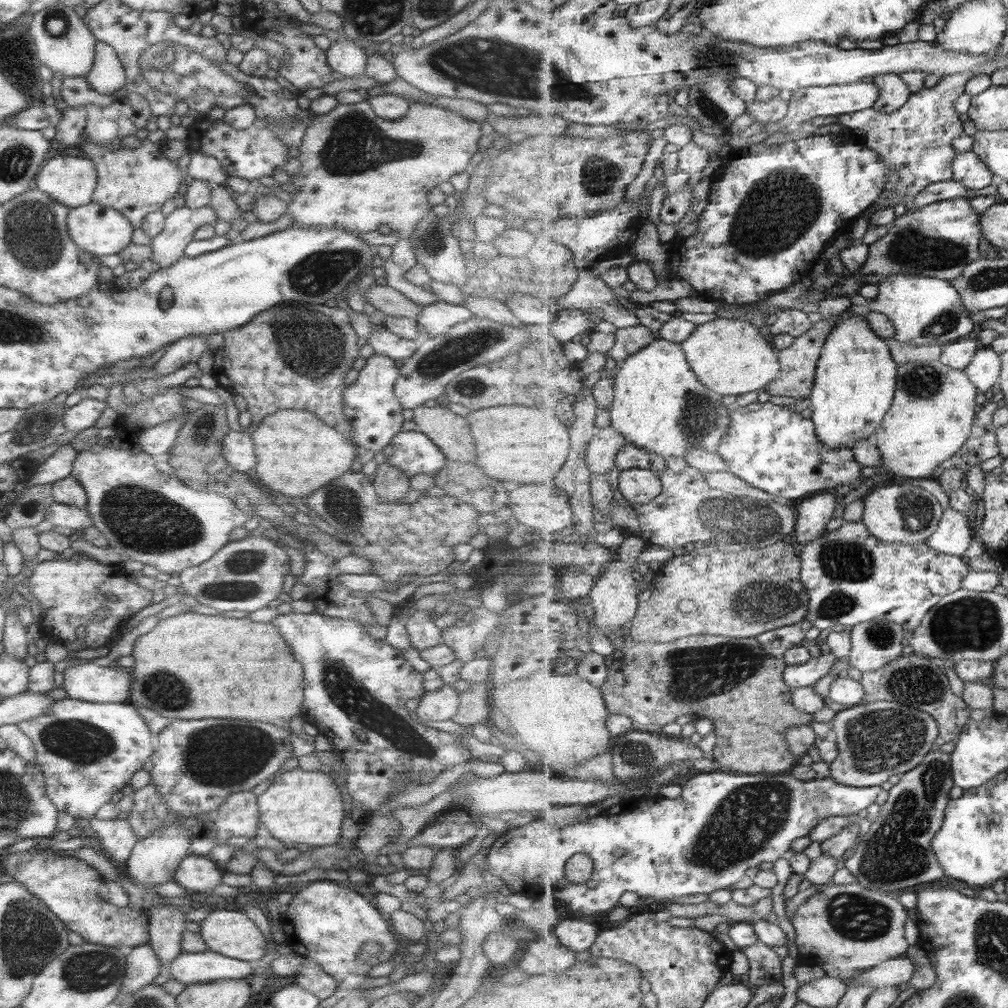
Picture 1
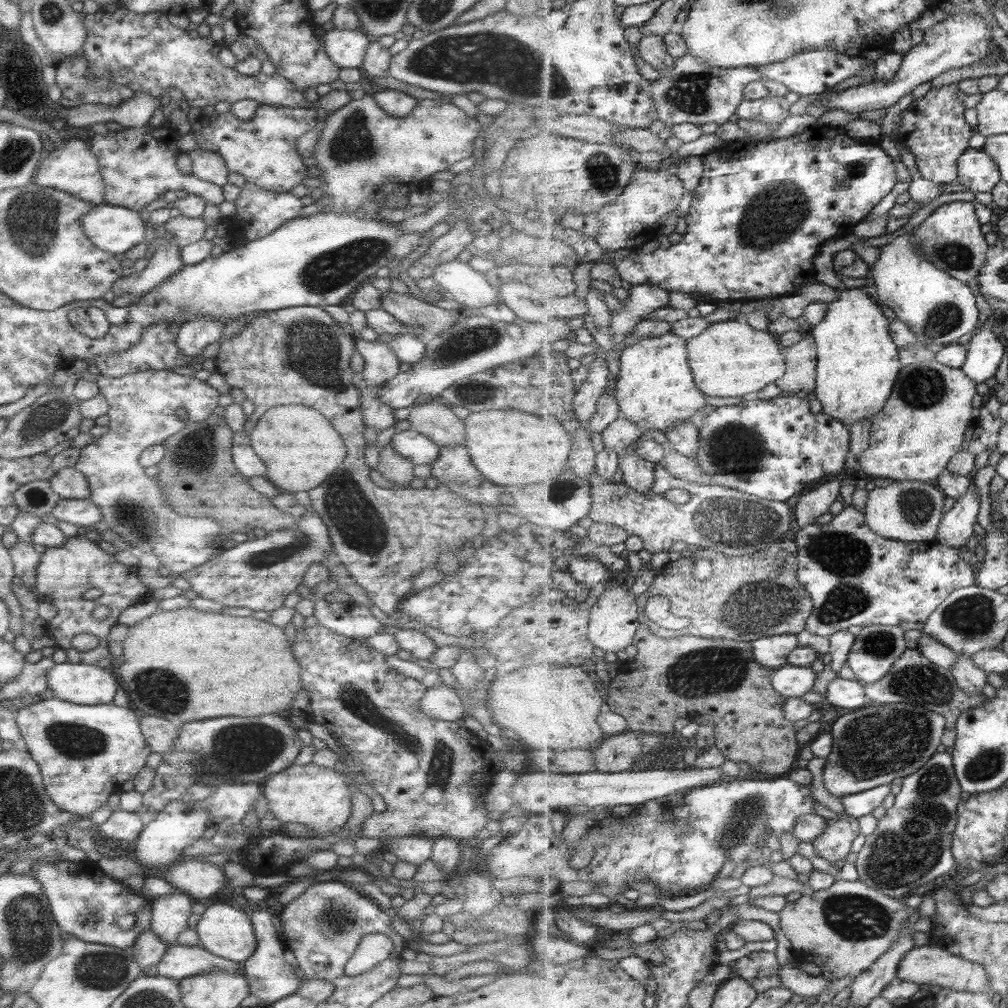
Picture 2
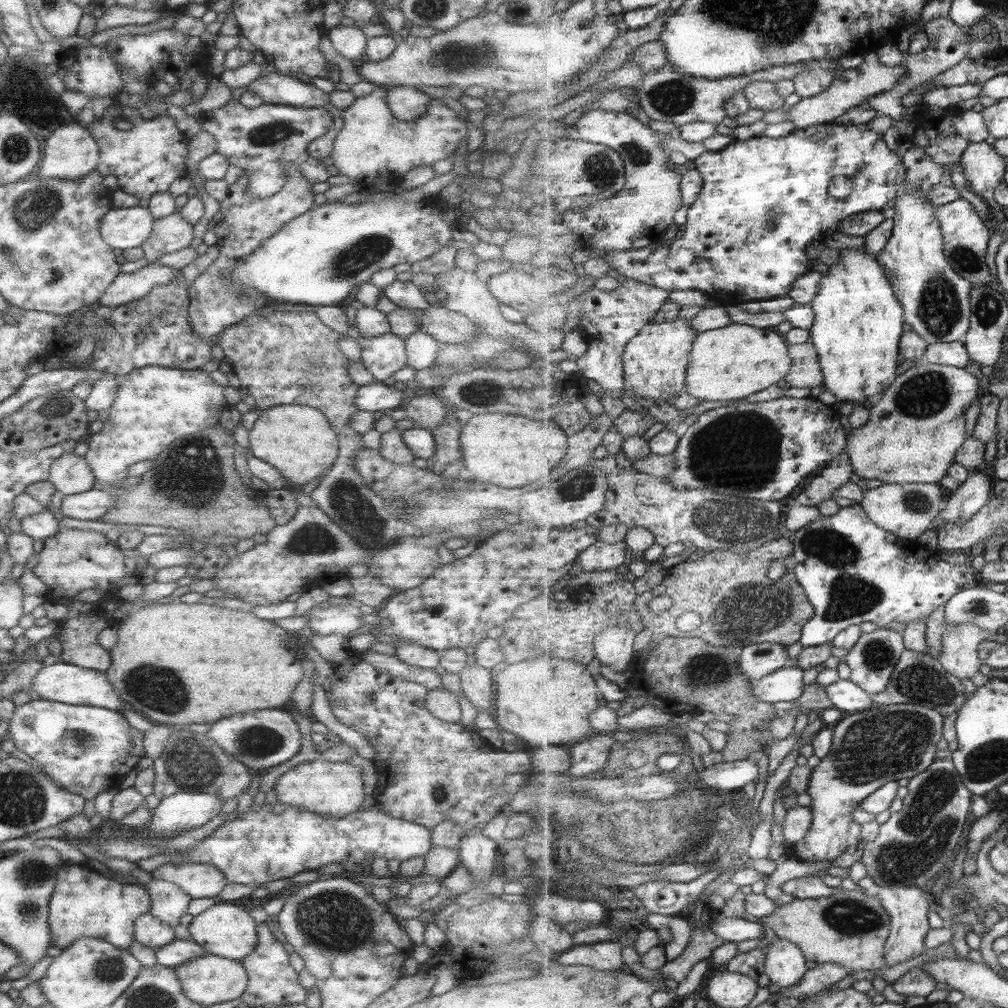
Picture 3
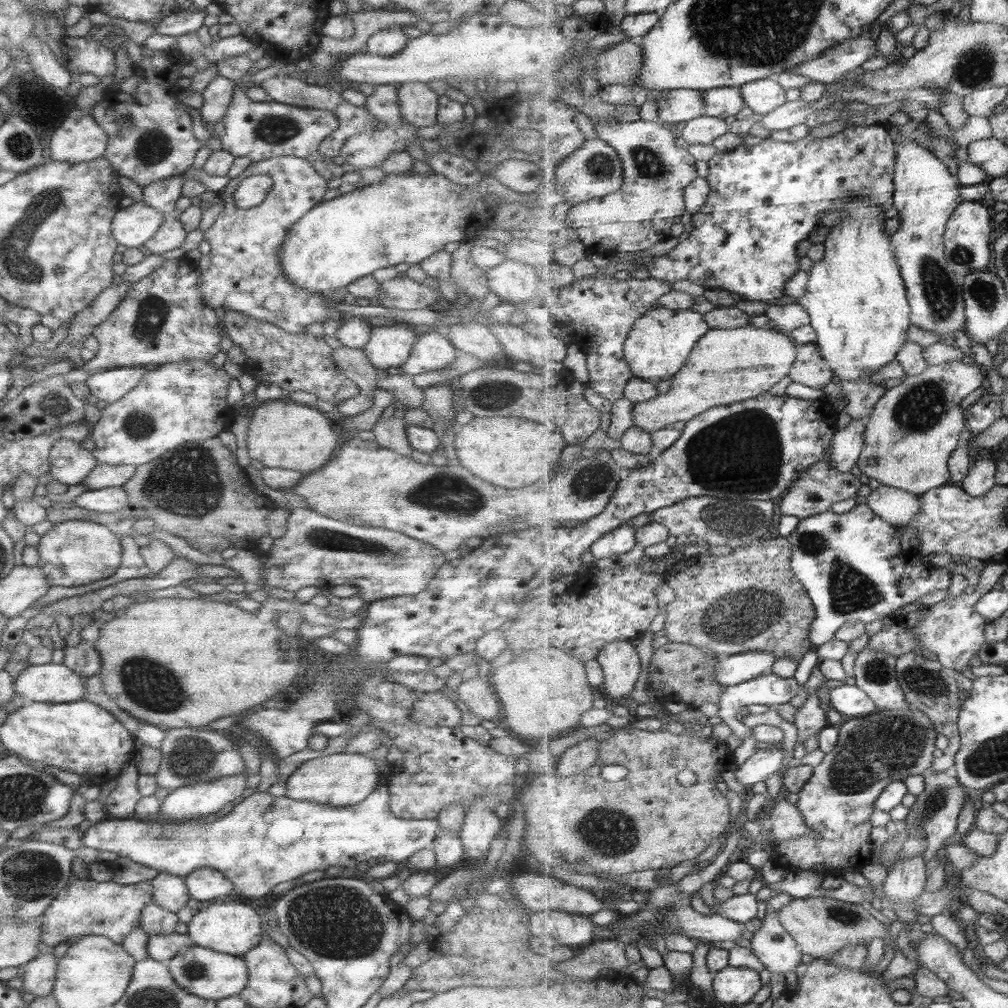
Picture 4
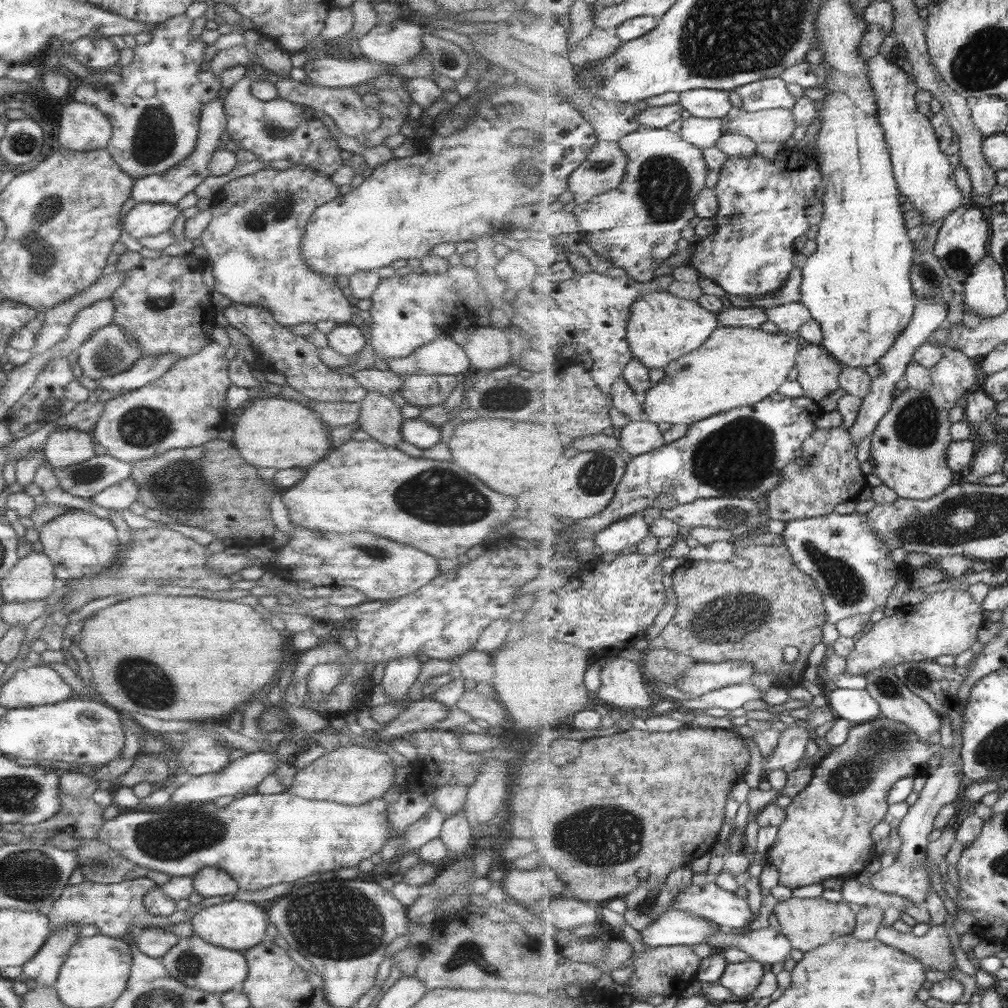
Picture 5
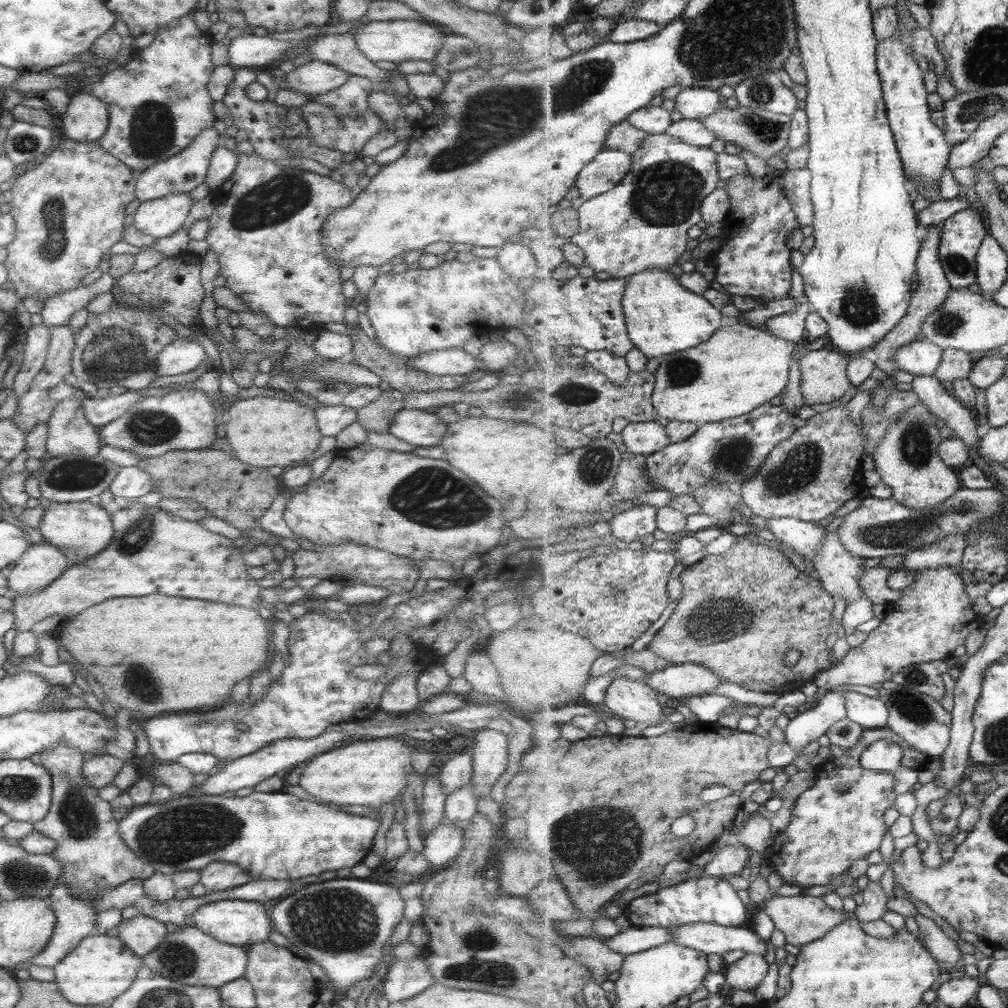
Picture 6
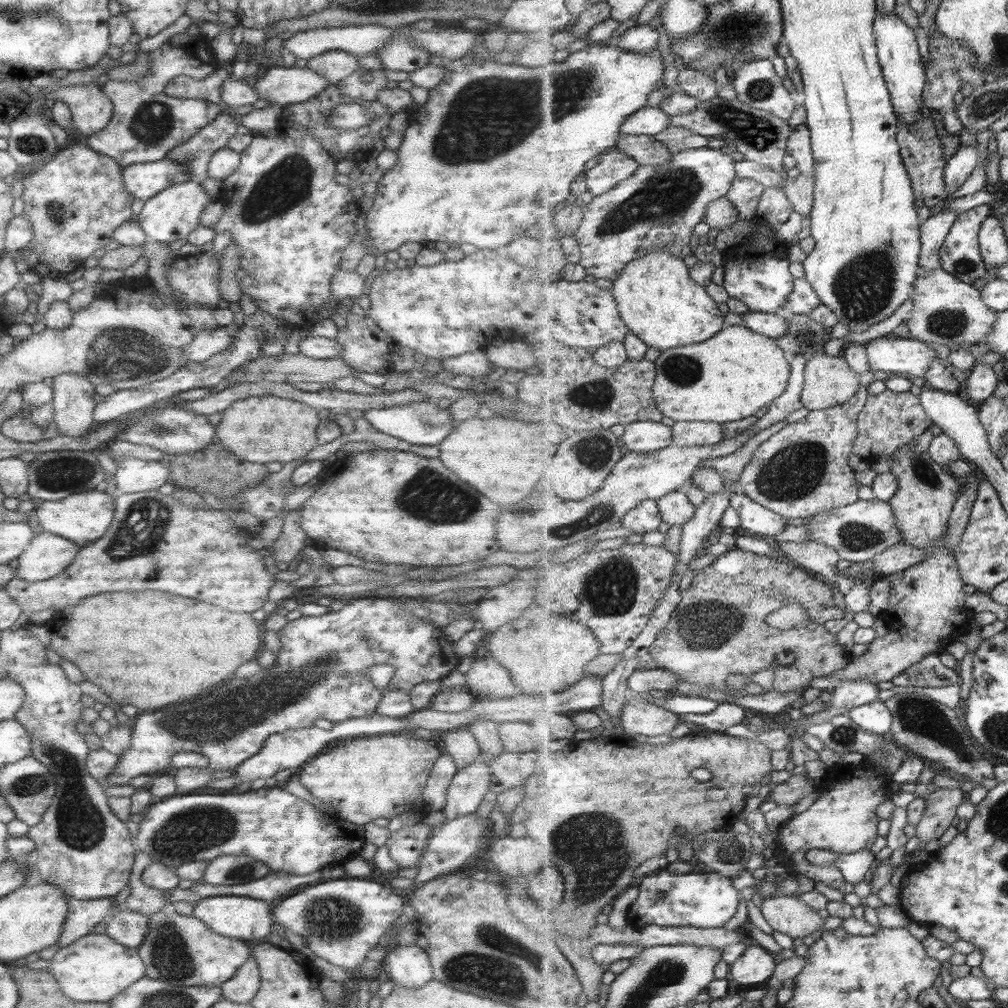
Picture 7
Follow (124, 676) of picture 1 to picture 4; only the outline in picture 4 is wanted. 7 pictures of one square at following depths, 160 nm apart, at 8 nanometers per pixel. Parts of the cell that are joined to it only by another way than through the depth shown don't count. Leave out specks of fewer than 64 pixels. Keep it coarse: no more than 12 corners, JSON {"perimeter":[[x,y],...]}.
{"perimeter":[[62,664],[29,665],[12,684],[23,702],[83,700],[84,680]]}

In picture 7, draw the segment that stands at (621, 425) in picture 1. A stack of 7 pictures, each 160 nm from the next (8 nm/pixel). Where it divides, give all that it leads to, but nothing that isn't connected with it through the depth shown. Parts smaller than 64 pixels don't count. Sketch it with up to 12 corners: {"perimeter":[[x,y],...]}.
{"perimeter":[[668,251],[630,263],[611,292],[662,352],[705,342],[724,313]]}

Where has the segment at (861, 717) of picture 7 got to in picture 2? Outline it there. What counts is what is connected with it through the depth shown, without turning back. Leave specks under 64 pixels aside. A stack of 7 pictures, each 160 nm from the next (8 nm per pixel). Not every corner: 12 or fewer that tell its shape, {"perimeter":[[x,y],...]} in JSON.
{"perimeter":[[836,678],[827,699],[855,711],[872,705],[857,678]]}

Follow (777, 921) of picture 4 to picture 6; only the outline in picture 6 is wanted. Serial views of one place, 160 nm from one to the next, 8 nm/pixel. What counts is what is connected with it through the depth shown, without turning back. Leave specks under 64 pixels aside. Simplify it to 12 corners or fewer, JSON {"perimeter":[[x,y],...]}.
{"perimeter":[[695,923],[672,927],[673,942],[707,954],[767,954],[760,932]]}

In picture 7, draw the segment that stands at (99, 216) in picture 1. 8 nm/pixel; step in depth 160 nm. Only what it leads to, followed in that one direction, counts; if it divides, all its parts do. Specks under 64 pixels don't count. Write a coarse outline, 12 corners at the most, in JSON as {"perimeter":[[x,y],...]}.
{"perimeter":[[193,180],[148,198],[134,218],[144,243],[171,244],[199,226],[211,197]]}

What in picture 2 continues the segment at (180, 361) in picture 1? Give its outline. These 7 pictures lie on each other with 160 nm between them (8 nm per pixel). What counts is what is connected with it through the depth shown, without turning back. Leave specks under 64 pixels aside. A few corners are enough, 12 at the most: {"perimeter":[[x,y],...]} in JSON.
{"perimeter":[[206,316],[181,323],[174,337],[183,357],[218,340],[223,325]]}

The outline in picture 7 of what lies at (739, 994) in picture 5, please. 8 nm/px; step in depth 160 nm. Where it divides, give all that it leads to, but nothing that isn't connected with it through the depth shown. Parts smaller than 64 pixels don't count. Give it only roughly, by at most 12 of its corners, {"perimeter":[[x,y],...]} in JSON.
{"perimeter":[[749,943],[730,965],[738,985],[765,986],[779,961]]}

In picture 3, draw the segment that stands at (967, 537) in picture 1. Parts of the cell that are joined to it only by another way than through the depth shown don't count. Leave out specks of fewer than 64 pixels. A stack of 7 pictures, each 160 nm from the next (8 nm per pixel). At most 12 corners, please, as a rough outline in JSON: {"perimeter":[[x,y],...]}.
{"perimeter":[[974,470],[938,514],[961,524],[985,509],[991,478]]}

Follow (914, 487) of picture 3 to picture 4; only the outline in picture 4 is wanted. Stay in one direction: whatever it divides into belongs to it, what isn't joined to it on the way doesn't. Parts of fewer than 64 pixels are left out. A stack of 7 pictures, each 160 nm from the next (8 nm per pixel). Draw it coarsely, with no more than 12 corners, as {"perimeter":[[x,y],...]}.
{"perimeter":[[885,484],[873,489],[866,504],[893,526],[915,520],[921,495]]}

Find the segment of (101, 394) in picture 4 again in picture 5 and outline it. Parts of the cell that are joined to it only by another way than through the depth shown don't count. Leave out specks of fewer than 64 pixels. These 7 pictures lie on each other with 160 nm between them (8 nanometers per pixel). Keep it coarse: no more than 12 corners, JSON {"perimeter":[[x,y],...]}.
{"perimeter":[[142,356],[129,370],[96,380],[110,398],[163,376],[179,357]]}

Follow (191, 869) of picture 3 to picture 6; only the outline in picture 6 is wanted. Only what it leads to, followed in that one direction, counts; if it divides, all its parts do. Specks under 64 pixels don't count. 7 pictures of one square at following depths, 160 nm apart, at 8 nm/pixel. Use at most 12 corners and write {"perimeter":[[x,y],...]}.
{"perimeter":[[213,861],[198,870],[199,884],[211,892],[249,881],[236,864]]}

